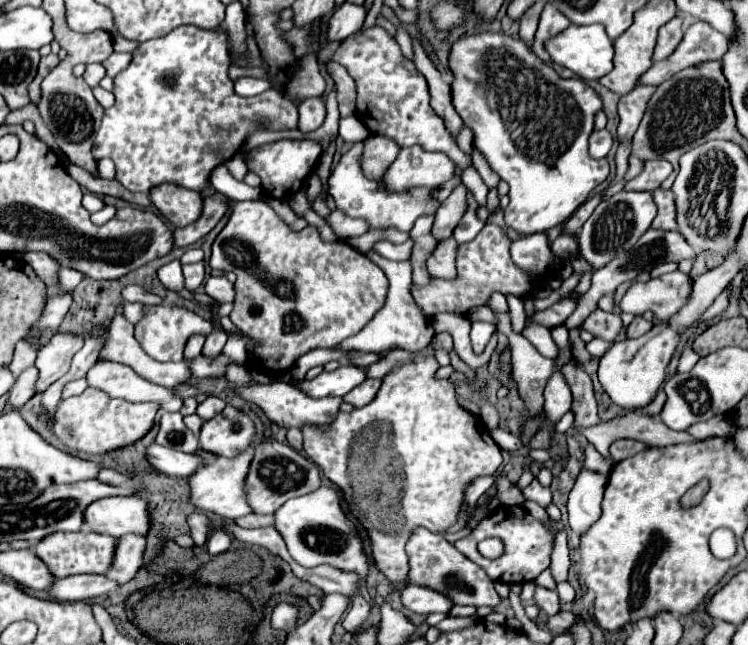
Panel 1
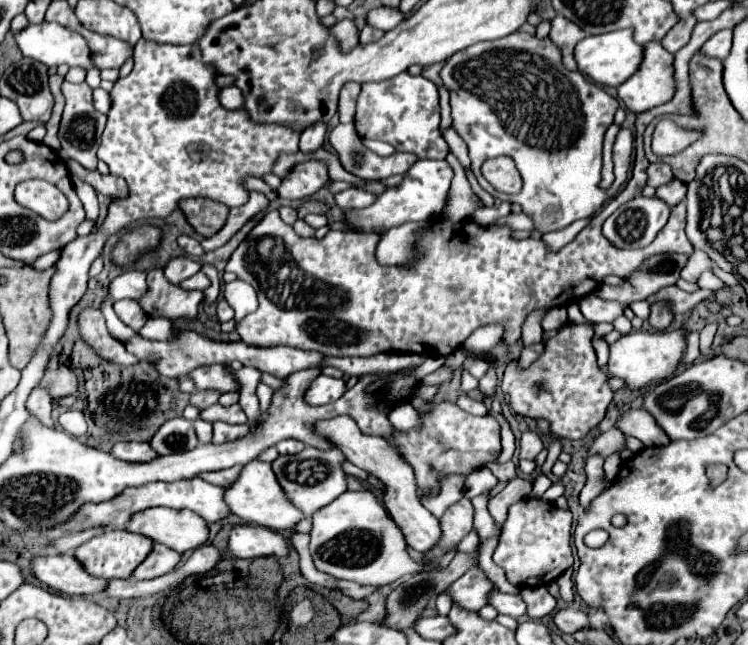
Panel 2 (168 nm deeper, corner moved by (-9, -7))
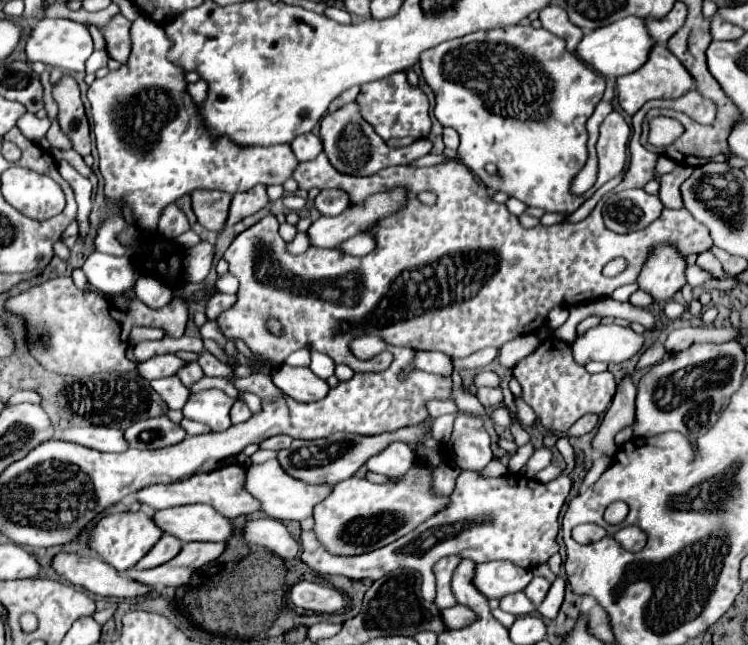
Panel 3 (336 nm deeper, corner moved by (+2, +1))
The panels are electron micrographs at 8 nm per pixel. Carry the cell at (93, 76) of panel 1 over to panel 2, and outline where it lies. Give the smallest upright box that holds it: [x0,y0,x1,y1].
[15,21,101,87]

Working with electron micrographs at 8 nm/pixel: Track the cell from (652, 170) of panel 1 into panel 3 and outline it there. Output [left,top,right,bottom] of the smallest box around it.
[660,165,694,209]

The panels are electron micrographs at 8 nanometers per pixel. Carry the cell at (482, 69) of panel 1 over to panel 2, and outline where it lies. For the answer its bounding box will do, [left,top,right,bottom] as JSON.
[441,31,633,233]

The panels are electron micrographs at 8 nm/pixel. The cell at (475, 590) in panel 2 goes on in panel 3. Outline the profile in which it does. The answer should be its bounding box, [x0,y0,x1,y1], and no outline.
[474,561,532,597]

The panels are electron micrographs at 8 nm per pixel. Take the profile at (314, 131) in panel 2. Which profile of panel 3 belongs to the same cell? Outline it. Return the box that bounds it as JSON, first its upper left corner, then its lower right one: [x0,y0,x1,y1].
[290,133,322,163]

